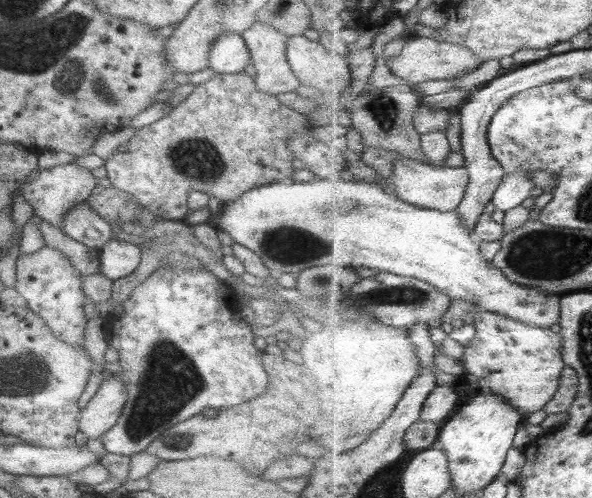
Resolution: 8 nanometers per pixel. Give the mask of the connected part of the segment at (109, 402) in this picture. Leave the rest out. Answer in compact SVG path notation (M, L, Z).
M105 374L95 394L89 399L78 416L79 433L85 435L86 440L102 436L111 428L121 414L123 405L127 400L126 386L113 374Z

